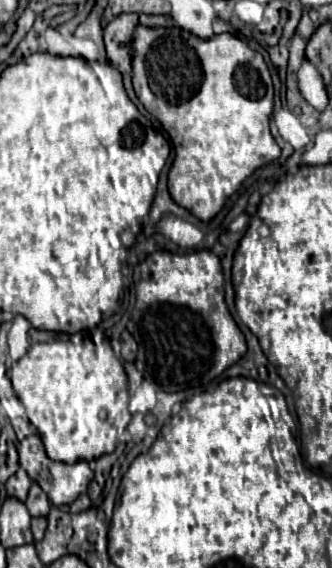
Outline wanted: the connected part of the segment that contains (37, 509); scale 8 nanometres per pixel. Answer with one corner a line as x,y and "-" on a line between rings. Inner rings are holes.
32,483
26,499
26,507
32,517
46,517
50,513
50,501
46,499
46,493
38,487
38,483

